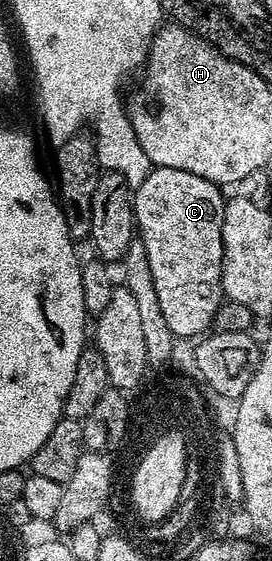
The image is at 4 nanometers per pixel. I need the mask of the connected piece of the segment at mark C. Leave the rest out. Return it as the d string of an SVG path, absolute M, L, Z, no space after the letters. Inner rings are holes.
M156 166L149 172L149 176L145 176L140 186L134 187L133 205L137 238L144 244L153 288L156 289L157 299L160 300L161 315L176 339L191 338L199 333L202 335L219 310L219 302L221 303L223 298L221 224L224 201L225 194L220 187L201 176L193 176L193 172L181 172L177 168Z

